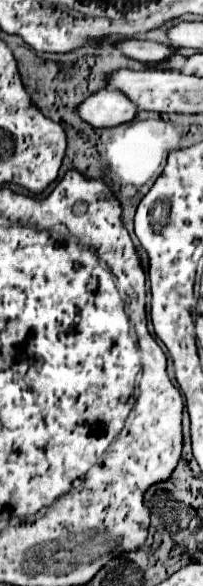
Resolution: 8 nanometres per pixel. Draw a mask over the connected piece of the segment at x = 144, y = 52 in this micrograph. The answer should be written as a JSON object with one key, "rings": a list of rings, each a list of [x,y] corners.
{"rings":[[[129,39],[117,45],[119,51],[123,51],[127,57],[137,59],[137,61],[147,61],[147,63],[161,63],[171,59],[177,53],[177,47],[167,45],[167,43],[155,43],[155,41],[137,41]]]}

